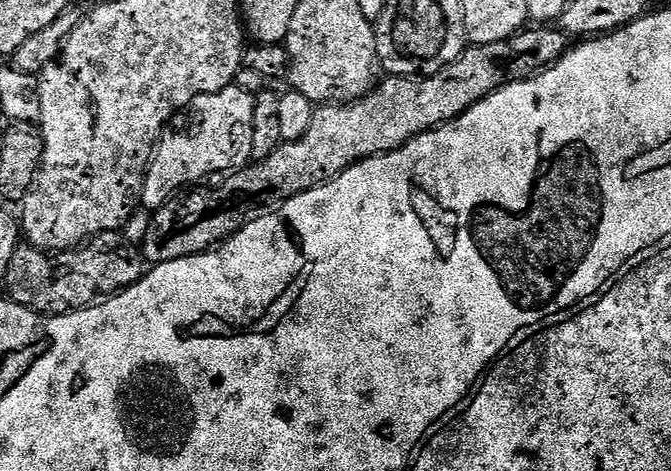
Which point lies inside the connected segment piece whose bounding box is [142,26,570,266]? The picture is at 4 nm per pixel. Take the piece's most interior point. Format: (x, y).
(198, 219)

